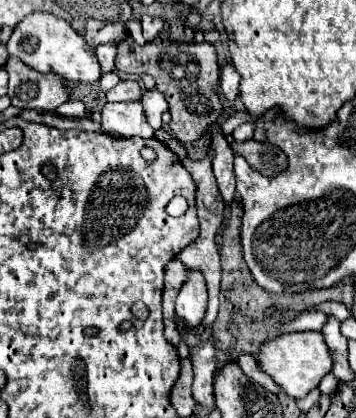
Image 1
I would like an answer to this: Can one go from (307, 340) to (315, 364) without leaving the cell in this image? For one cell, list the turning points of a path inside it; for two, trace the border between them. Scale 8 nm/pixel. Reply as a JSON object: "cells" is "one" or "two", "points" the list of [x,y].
{"cells":"one","points":[[310,352]]}

